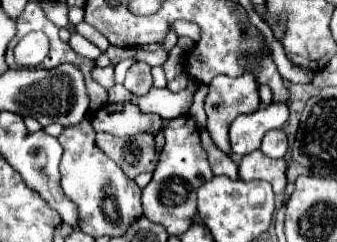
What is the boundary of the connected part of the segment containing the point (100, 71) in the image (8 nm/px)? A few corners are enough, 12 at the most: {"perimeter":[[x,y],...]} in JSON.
{"perimeter":[[96,66],[92,78],[106,89],[114,85],[112,66]]}

